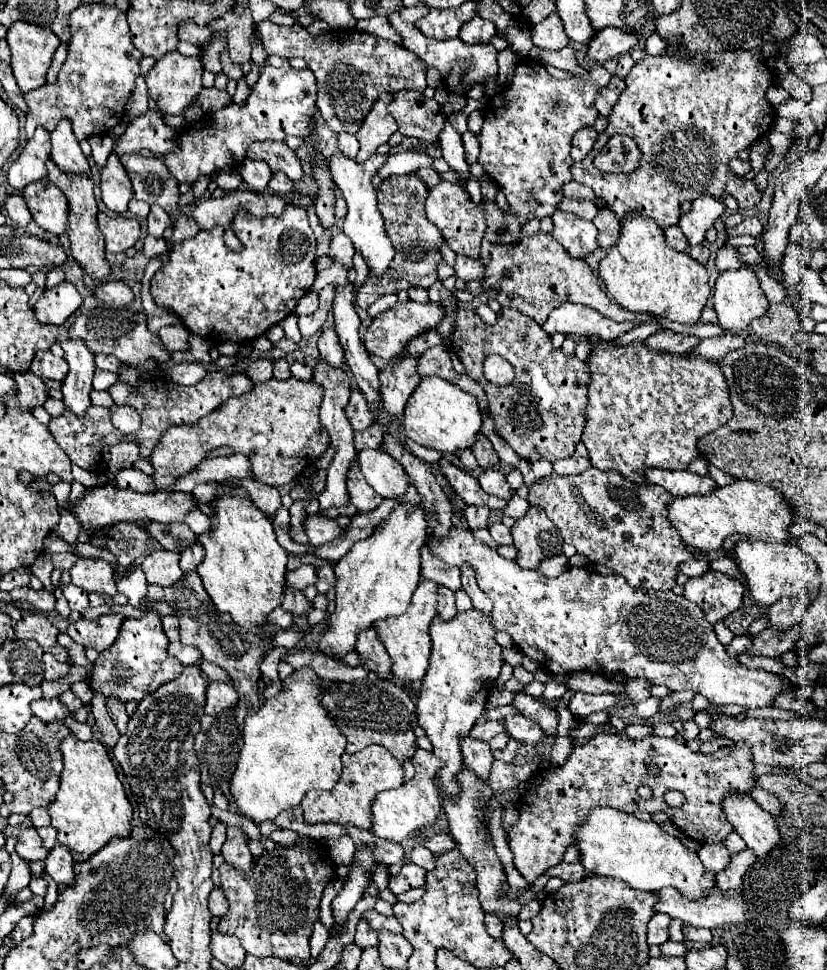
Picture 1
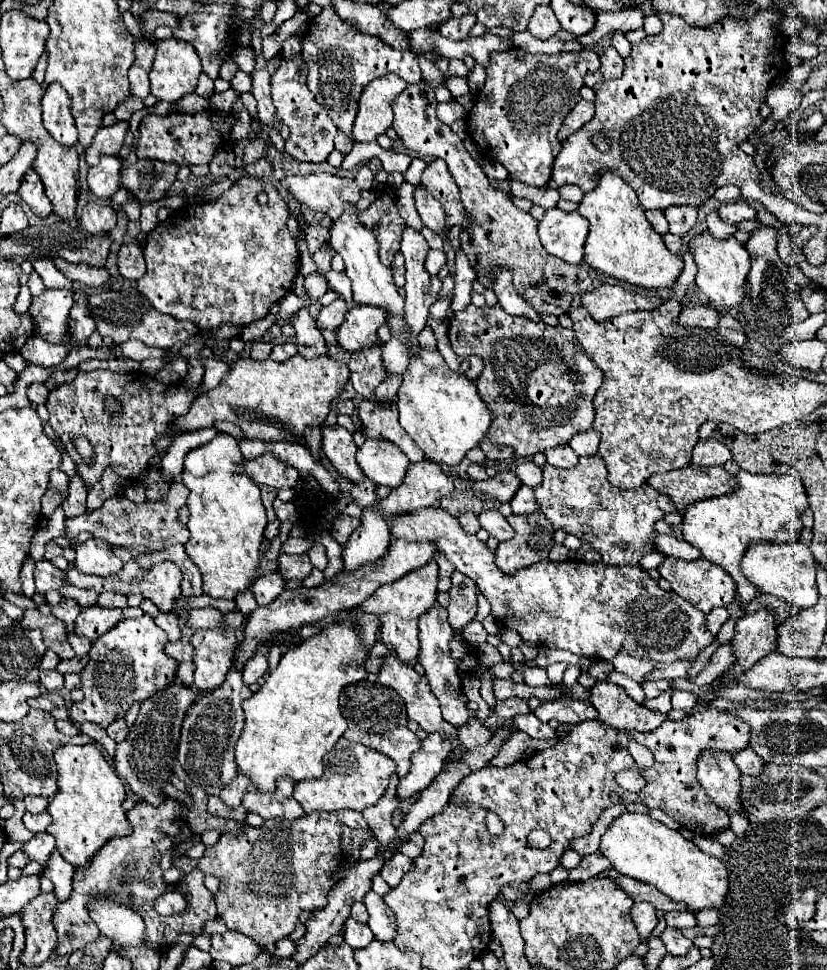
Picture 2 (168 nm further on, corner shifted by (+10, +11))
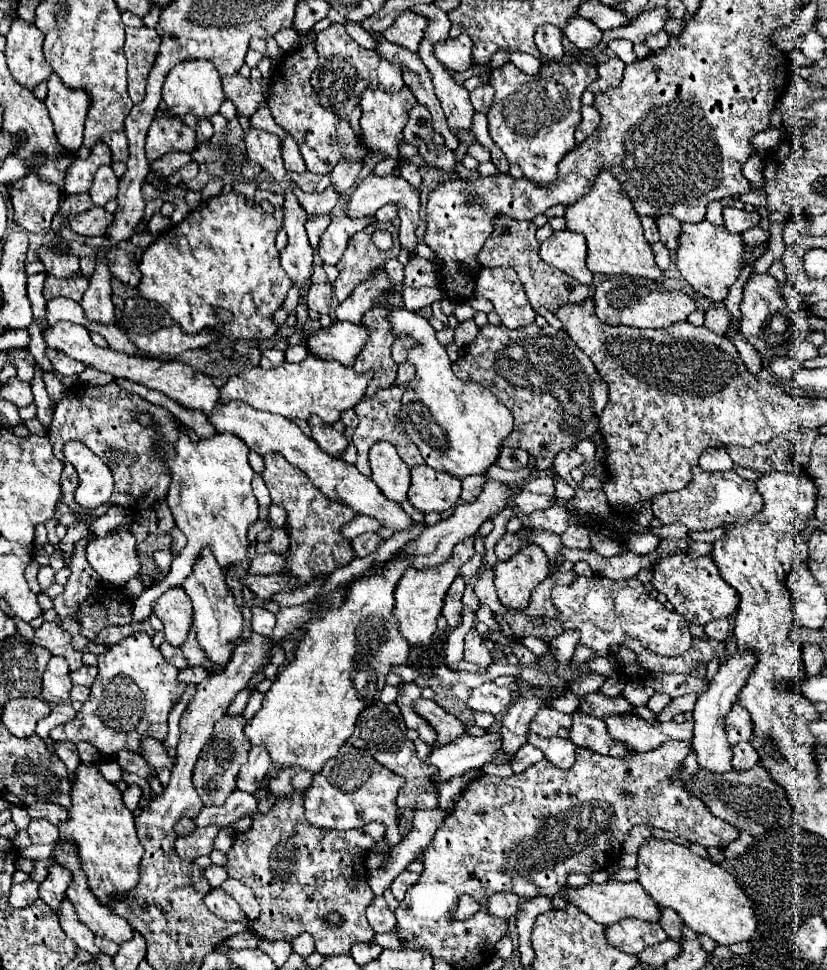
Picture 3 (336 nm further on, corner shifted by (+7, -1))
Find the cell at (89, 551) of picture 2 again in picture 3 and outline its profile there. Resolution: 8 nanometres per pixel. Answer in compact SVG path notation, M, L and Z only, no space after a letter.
M120 526L118 534L110 538L94 538L86 548L86 558L102 580L114 584L124 584L140 572L136 540L126 526Z

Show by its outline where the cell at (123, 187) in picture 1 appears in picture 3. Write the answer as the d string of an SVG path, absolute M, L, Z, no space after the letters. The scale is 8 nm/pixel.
M100 166L94 174L94 184L90 188L90 198L96 206L104 206L108 200L116 198L118 178L110 166Z

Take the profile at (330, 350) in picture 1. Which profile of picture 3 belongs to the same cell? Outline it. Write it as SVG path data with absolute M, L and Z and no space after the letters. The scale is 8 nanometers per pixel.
M384 270L376 272L376 276L372 280L362 282L338 308L336 308L336 320L338 322L352 322L352 324L360 324L364 312L368 312L372 308L372 298L390 288L390 280L388 274Z

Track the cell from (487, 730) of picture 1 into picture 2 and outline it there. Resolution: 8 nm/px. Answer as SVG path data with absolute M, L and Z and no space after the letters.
M523 698L503 700L503 702L499 702L497 708L495 708L495 716L497 716L499 720L509 720L509 718L513 718L513 716L517 716L517 714L527 714L527 712L531 712L531 708L529 708L527 700L523 700Z

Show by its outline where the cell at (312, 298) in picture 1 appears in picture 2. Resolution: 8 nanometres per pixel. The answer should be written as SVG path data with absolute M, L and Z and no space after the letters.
M309 274L309 276L305 276L305 290L309 292L309 298L313 298L313 300L321 298L329 290L325 276L321 276L321 274Z

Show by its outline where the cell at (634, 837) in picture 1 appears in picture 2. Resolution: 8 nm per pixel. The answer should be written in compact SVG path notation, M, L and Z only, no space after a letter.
M621 814L615 818L601 838L599 852L607 856L613 868L621 874L655 886L673 902L685 904L691 912L699 912L703 908L719 910L725 902L729 890L725 864L719 858L701 852L677 830L667 828L647 814Z

